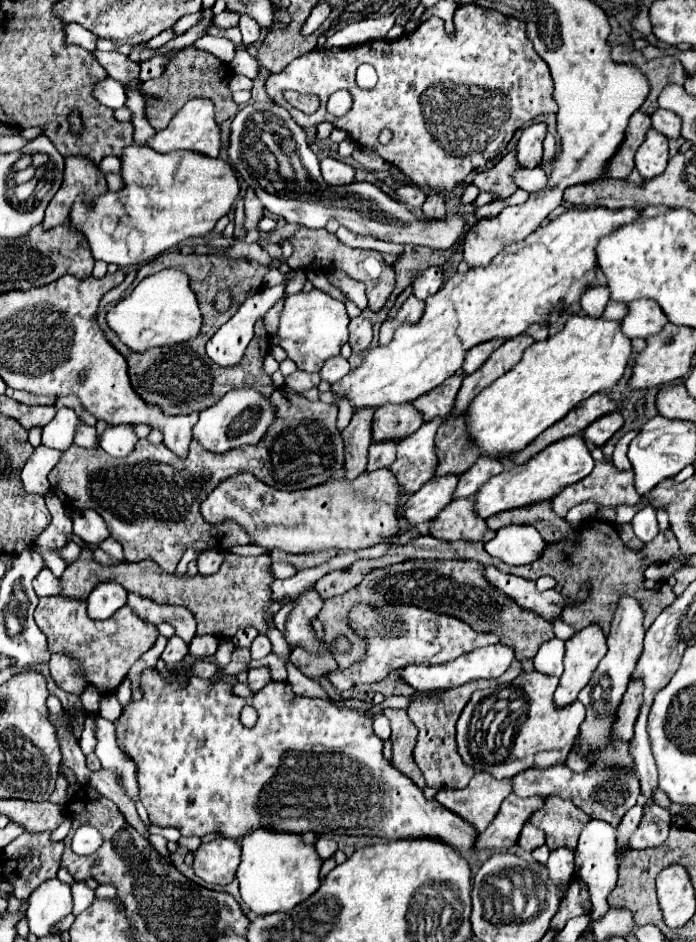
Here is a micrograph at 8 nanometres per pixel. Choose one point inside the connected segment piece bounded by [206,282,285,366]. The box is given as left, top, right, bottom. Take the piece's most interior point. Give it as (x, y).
(226, 347)

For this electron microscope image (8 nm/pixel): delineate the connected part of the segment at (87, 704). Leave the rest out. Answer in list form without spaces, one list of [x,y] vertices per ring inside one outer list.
[[[88,685],[81,695],[81,703],[87,712],[97,713],[102,695],[92,685]]]

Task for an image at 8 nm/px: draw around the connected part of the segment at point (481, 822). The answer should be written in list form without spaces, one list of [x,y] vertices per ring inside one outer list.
[[[478,772],[466,788],[438,790],[434,800],[470,822],[476,832],[484,832],[484,828],[492,822],[492,816],[496,816],[502,800],[510,792],[510,780],[496,780],[486,772]]]

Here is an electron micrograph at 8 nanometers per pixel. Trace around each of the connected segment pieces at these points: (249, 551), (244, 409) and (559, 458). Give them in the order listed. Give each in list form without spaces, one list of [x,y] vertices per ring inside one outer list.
[[[254,544],[245,546],[230,546],[230,548],[228,548],[228,552],[236,554],[236,556],[260,556],[264,553],[269,554],[269,551]]]
[[[240,388],[226,392],[214,406],[200,412],[200,420],[194,426],[194,438],[204,444],[210,452],[222,454],[232,448],[240,448],[246,444],[258,444],[258,440],[266,434],[268,426],[276,418],[276,406],[272,406],[270,398],[252,388]]]
[[[568,436],[548,448],[544,452],[536,454],[532,460],[526,464],[514,466],[512,470],[504,470],[498,476],[492,476],[488,484],[484,484],[476,494],[474,494],[474,512],[480,518],[490,518],[498,512],[504,510],[514,510],[514,508],[524,508],[524,506],[534,506],[542,500],[552,500],[558,496],[566,486],[580,482],[586,478],[594,468],[594,460],[580,436]]]

